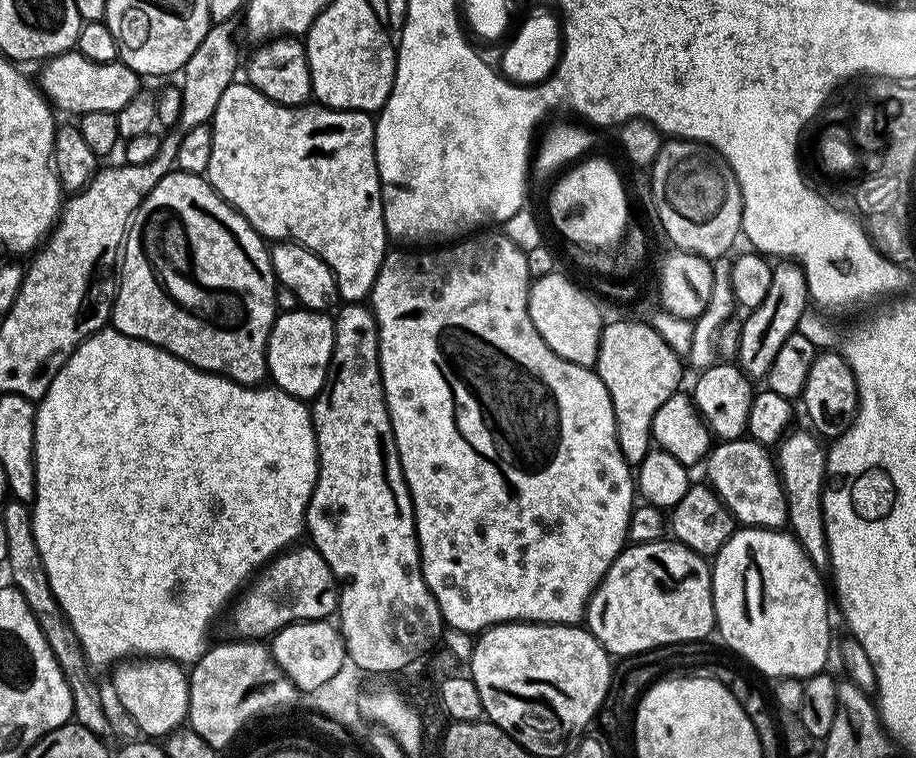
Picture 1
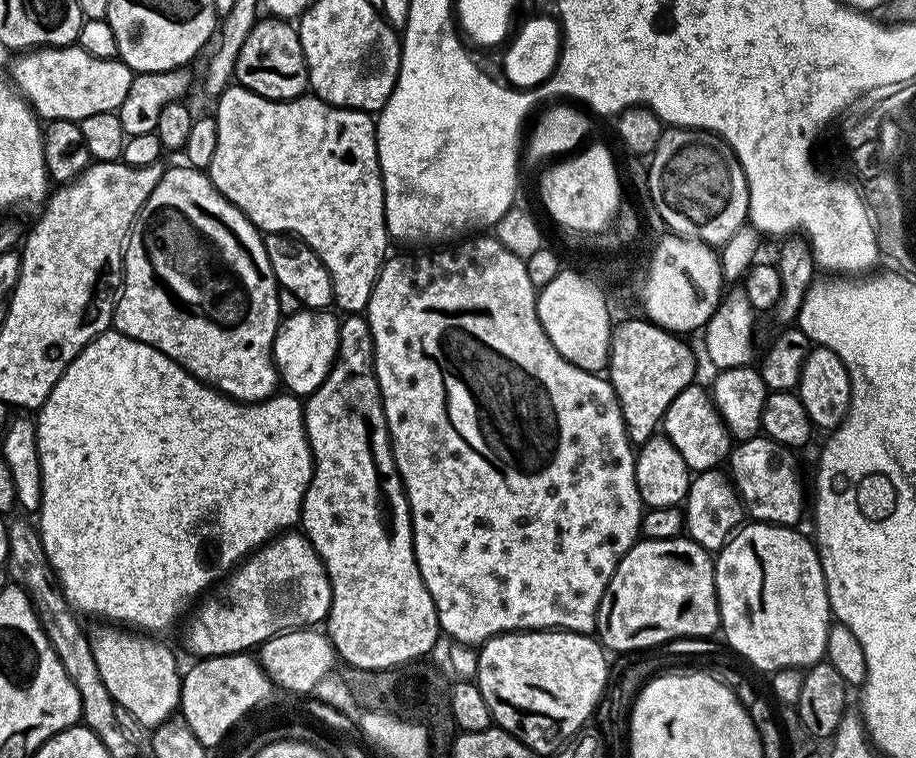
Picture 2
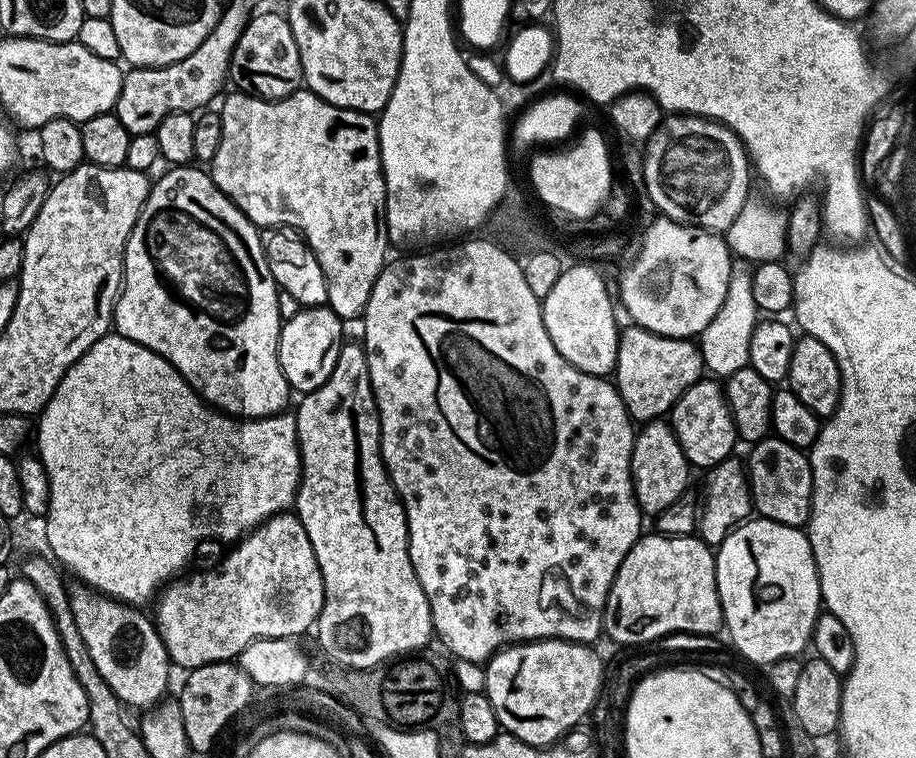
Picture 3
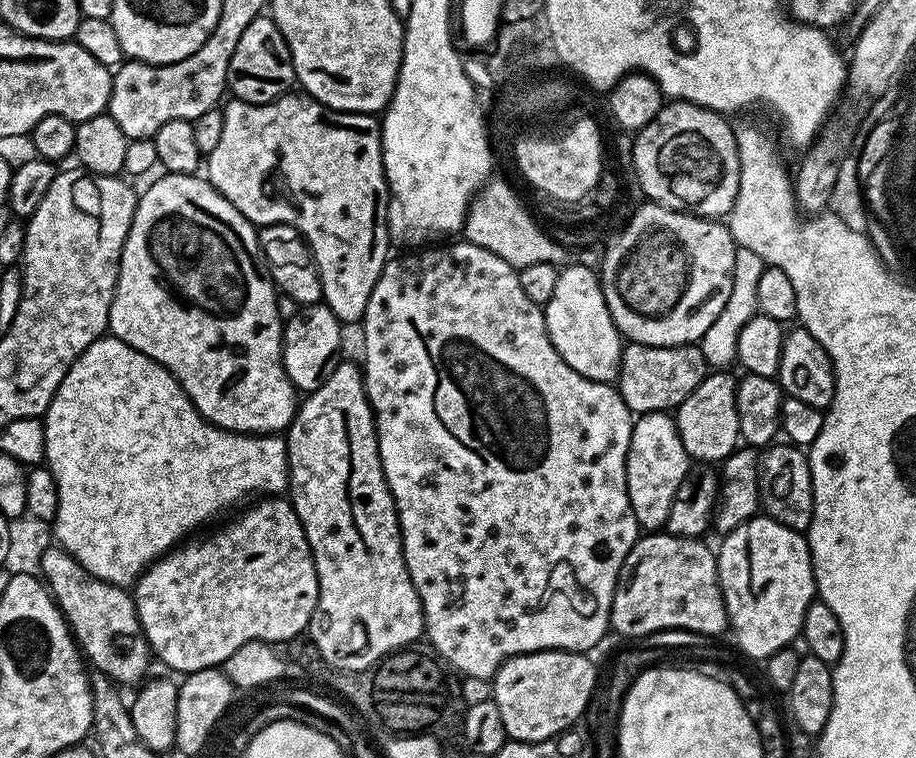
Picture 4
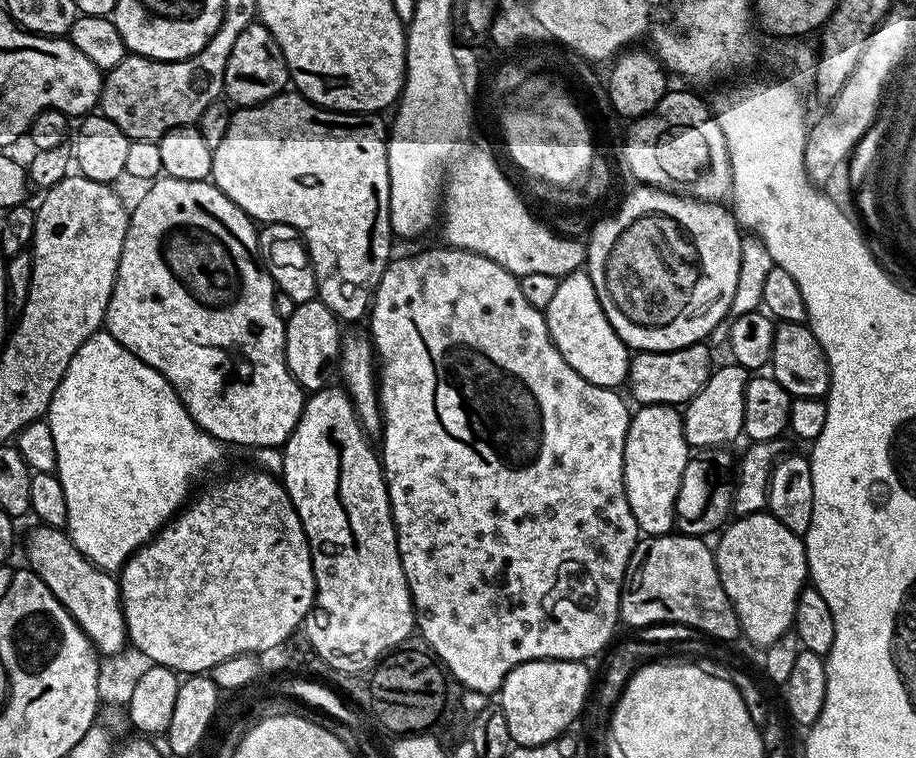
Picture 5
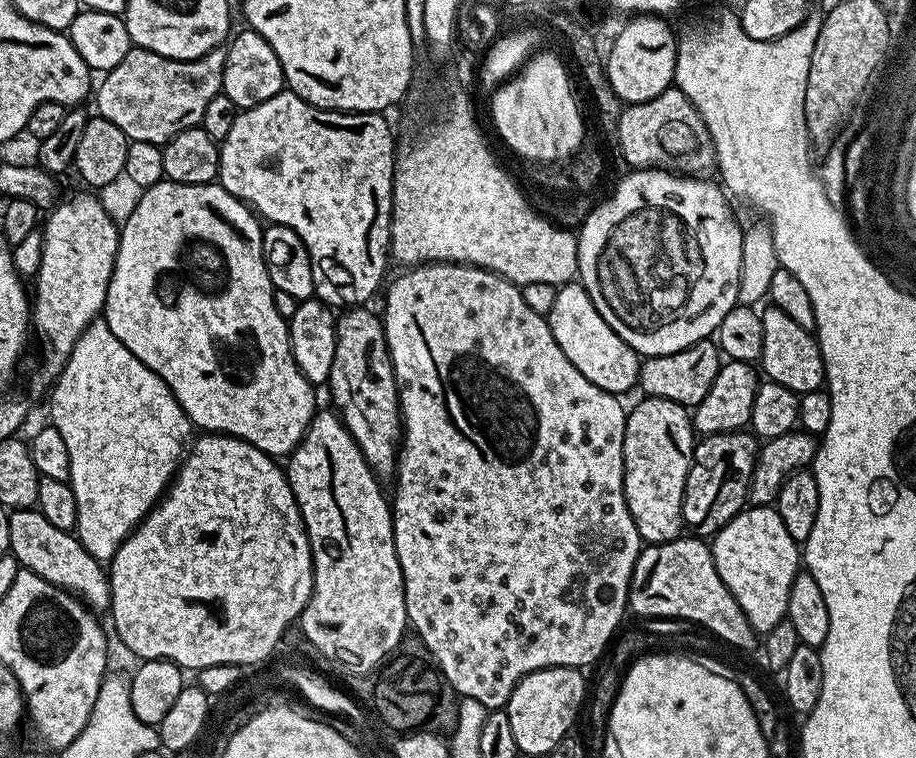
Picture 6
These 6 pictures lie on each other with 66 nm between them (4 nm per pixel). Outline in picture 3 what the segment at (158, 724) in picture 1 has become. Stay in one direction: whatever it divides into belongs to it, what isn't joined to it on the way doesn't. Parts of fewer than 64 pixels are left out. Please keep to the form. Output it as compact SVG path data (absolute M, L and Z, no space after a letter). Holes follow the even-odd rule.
M79 582L69 587L68 601L74 622L78 622L78 634L82 634L98 671L106 678L106 686L114 690L120 703L129 709L147 710L165 699L170 661L155 623L149 617L147 620L139 607L121 604Z

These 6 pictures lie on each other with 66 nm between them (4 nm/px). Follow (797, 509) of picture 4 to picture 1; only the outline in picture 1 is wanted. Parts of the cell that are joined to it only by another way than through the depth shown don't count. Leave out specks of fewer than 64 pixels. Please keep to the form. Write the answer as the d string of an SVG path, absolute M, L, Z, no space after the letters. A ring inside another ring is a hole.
M751 438L738 440L720 440L708 453L702 465L708 487L715 490L721 502L728 507L737 525L749 528L783 529L788 523L788 496L784 493L784 484L780 480L780 469L767 447Z

